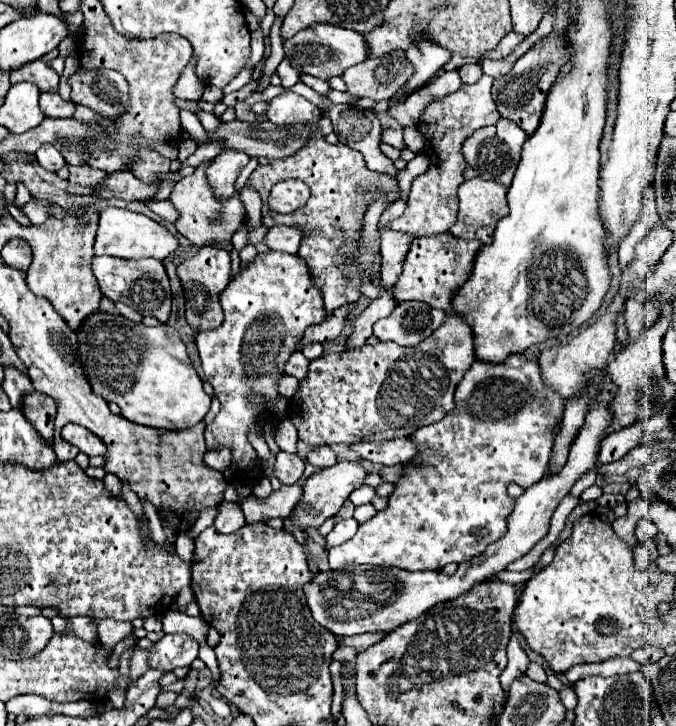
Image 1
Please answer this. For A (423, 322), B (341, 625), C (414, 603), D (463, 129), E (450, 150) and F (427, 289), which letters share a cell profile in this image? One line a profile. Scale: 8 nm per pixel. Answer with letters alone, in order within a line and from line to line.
A
B C
D E
F

